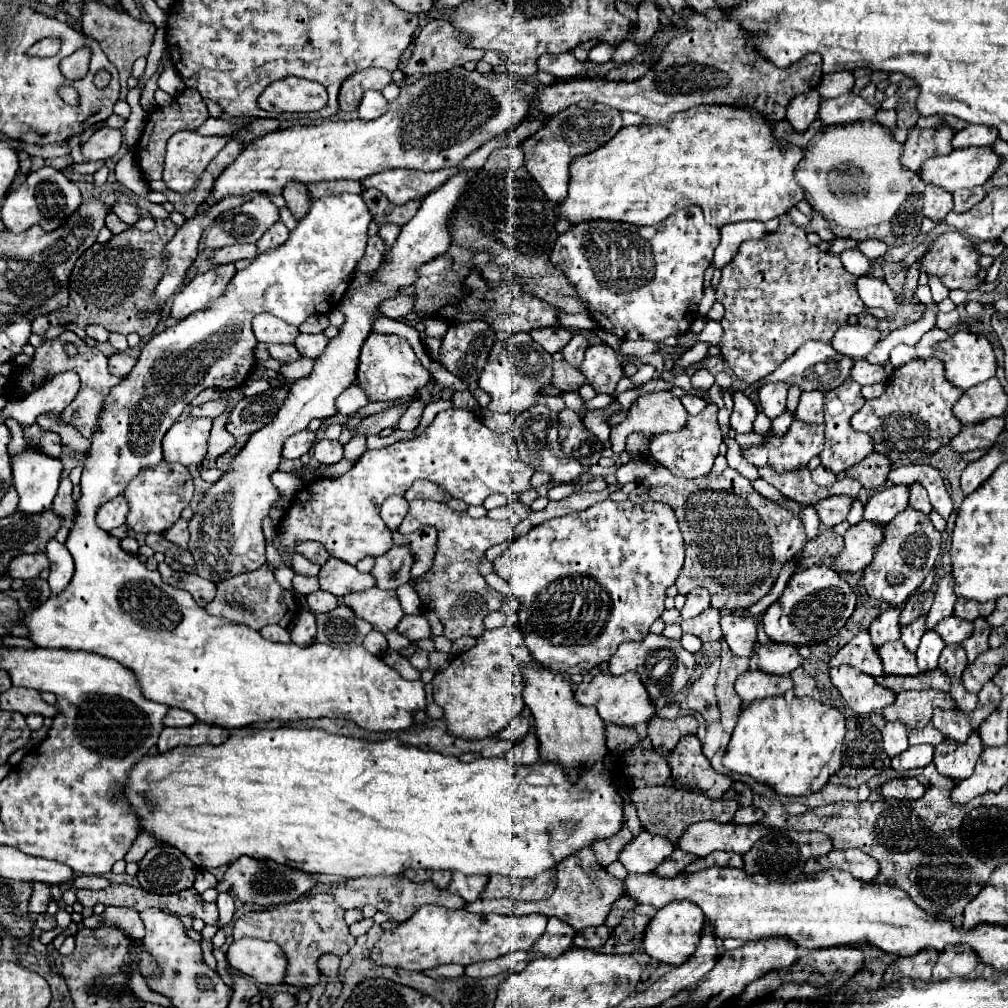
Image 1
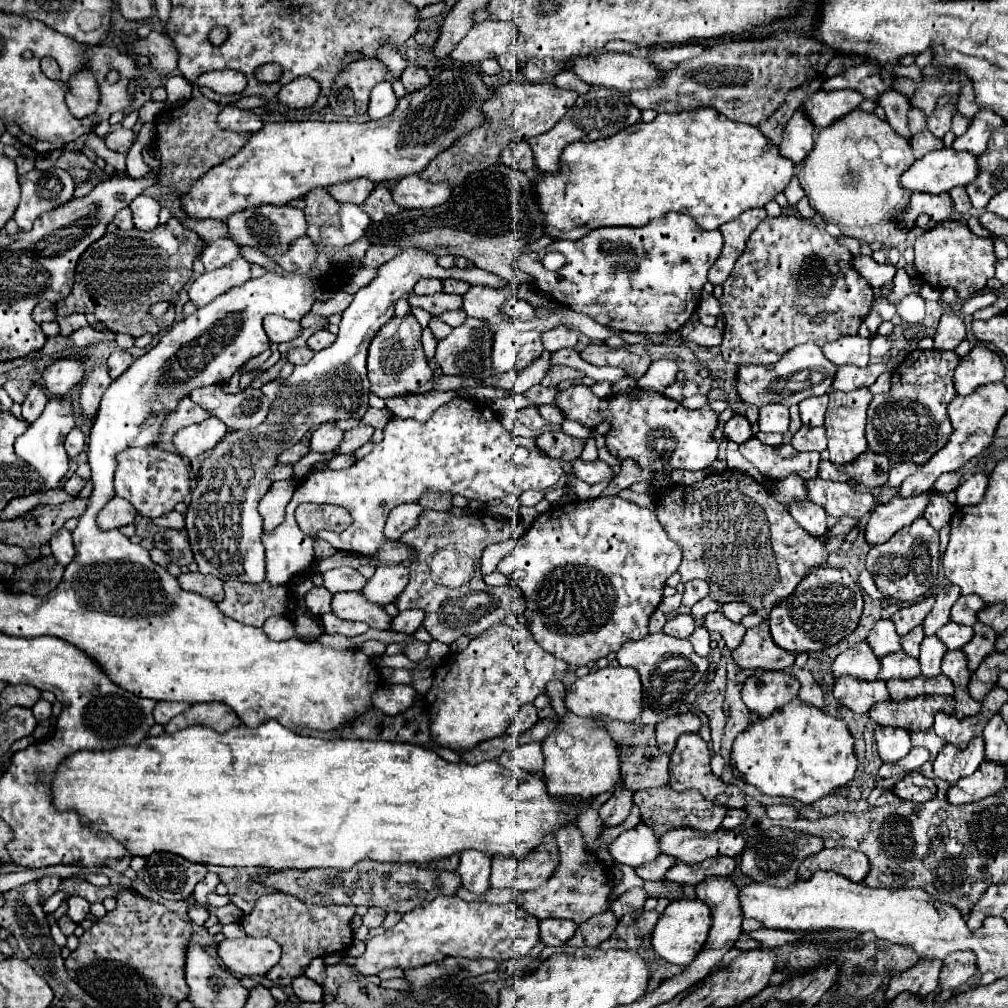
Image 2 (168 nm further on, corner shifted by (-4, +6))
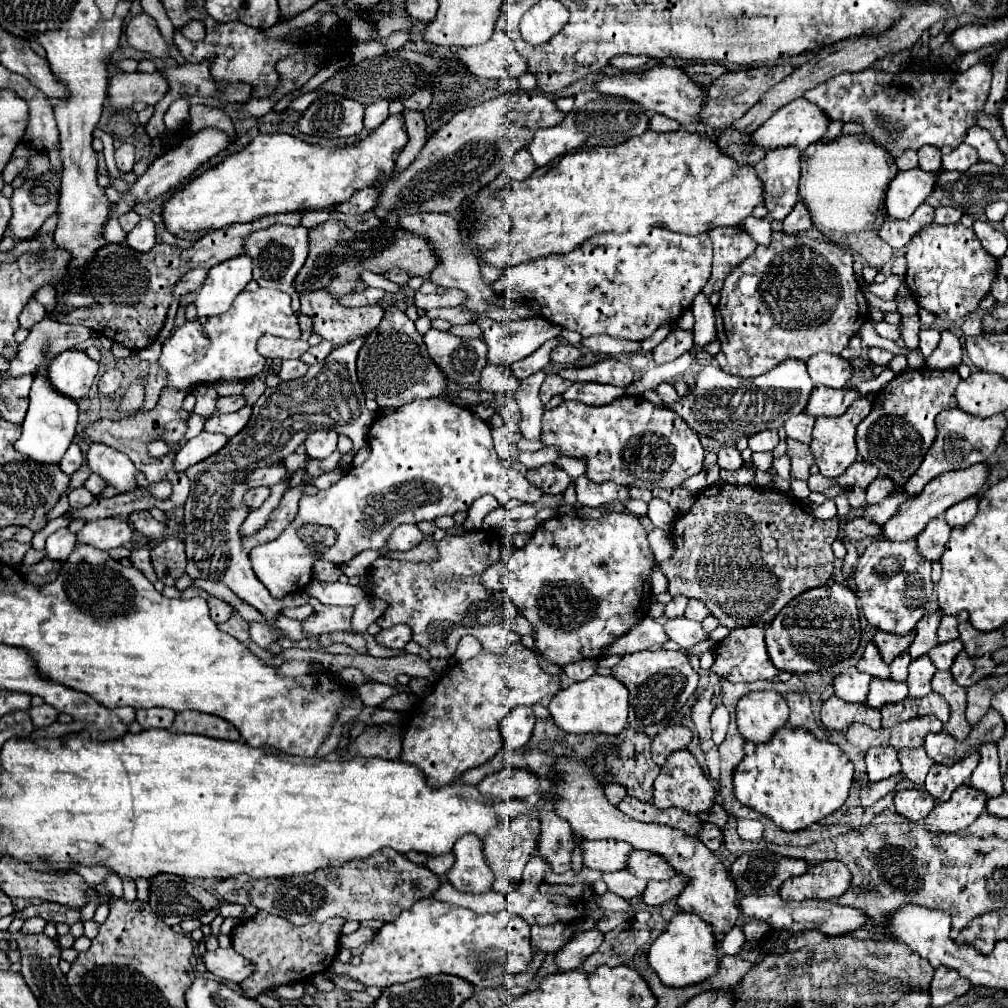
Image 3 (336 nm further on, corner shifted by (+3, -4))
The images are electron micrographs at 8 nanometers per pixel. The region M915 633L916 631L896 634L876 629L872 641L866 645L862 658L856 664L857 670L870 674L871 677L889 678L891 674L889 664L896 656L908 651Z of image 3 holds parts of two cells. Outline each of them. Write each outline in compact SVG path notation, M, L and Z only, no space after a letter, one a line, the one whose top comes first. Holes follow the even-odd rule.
M876 629L875 635L872 636L872 642L875 642L879 648L882 660L889 665L896 656L908 651L909 646L913 643L915 633L916 631L909 632L909 634L896 634Z
M871 641L866 646L862 658L856 664L857 670L870 674L871 677L889 678L891 674L889 665L882 660L879 648L877 648L875 642Z

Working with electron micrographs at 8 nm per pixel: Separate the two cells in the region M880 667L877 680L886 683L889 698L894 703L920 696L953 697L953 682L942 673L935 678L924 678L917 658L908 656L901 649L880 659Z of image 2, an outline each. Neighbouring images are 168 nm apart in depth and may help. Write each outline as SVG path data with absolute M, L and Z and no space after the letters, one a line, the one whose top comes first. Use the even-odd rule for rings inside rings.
M901 649L895 654L889 654L880 659L880 672L877 680L887 683L890 680L908 680L921 676L920 663Z
M944 674L935 678L917 676L908 680L893 679L886 683L889 698L894 703L920 696L944 695L953 697L955 686Z

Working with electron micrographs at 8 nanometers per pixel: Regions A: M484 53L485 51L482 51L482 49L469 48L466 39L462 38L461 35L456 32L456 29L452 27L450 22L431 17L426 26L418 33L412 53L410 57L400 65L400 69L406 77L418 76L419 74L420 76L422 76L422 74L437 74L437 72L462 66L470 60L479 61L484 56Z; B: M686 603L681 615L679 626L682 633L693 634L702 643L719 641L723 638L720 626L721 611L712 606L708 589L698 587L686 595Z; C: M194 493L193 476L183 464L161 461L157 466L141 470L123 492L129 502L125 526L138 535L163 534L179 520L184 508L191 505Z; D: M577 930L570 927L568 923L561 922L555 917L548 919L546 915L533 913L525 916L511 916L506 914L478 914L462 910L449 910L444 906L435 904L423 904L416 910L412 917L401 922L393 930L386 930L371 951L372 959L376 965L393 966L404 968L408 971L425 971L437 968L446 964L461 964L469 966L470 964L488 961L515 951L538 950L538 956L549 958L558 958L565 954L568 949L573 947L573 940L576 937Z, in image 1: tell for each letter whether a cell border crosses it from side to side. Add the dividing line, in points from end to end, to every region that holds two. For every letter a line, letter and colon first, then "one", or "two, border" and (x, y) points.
A: one
B: two, border (711, 606), (708, 606), (694, 617), (682, 620)
C: one
D: two, border (549, 919), (544, 930), (534, 943), (533, 948)

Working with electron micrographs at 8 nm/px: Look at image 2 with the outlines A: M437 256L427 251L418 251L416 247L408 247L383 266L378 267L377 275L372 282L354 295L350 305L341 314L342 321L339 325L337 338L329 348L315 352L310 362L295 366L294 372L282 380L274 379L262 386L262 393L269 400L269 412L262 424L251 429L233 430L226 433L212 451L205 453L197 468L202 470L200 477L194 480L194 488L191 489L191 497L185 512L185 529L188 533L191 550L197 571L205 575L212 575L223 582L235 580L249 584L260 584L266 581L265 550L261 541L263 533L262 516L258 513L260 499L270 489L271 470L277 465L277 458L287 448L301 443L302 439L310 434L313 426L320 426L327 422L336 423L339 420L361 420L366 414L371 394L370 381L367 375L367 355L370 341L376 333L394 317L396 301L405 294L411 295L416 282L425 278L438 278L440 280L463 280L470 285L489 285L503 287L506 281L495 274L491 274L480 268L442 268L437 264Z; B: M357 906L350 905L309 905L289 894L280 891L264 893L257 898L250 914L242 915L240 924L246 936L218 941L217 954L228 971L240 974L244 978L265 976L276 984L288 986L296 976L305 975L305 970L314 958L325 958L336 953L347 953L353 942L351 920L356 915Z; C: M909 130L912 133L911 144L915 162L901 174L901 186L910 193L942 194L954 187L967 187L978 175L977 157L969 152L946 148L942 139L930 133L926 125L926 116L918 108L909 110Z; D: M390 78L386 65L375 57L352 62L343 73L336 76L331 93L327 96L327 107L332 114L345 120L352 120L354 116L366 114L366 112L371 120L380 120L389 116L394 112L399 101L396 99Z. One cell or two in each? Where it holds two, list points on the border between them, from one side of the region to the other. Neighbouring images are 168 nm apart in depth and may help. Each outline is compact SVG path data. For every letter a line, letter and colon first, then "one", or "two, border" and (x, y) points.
A: one
B: two, border (246, 935), (271, 937), (280, 947), (279, 959), (264, 974)
C: two, border (944, 147), (933, 149), (915, 159)
D: two, border (389, 80), (380, 81), (370, 91), (367, 111)

